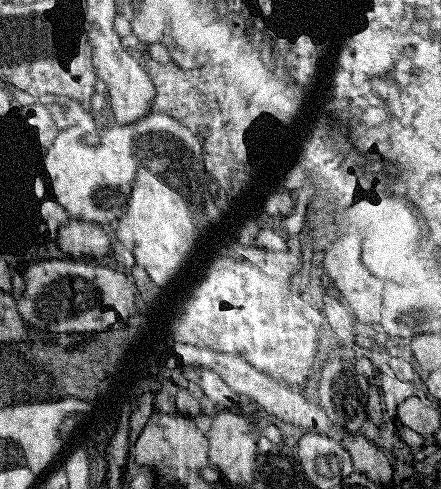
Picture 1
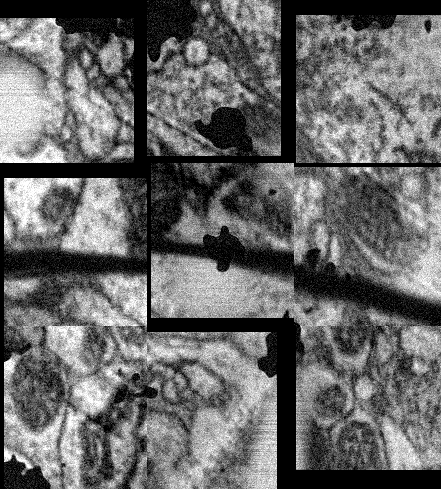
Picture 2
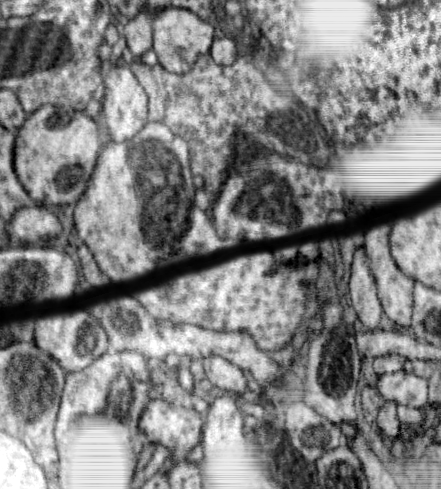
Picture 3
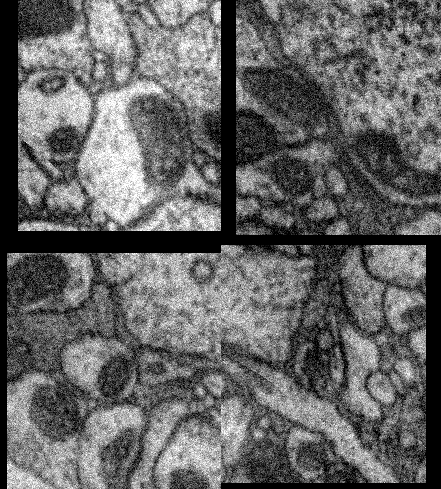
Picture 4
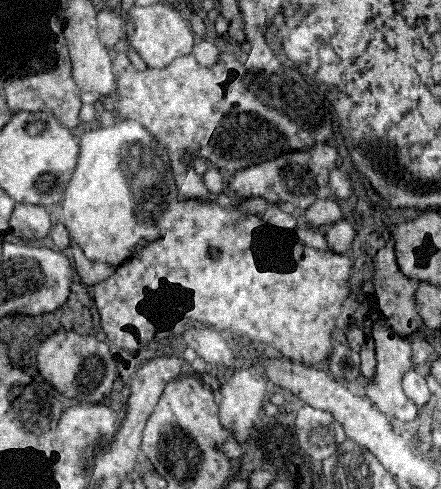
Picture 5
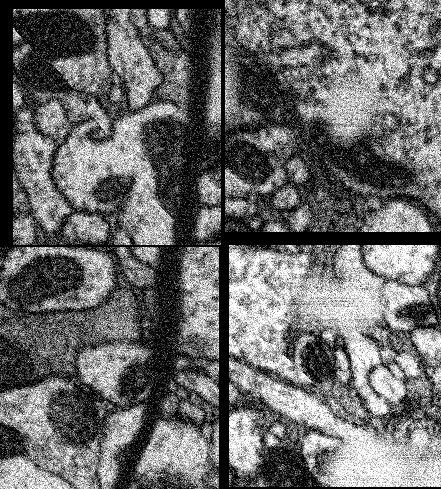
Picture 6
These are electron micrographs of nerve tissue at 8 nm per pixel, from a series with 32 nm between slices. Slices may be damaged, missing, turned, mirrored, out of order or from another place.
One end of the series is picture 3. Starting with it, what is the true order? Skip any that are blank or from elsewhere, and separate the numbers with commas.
3, 2, 1, 6, 4, 5

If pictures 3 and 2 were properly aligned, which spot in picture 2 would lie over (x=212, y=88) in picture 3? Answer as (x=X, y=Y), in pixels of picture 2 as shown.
(x=185, y=87)

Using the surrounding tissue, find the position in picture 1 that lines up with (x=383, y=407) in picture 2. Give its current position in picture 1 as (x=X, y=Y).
(x=381, y=474)

